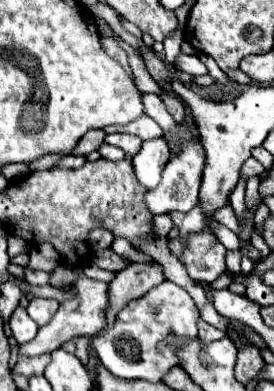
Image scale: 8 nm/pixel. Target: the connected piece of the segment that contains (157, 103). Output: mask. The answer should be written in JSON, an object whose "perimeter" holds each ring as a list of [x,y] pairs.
{"perimeter":[[[141,92],[141,102],[143,102],[143,110],[147,116],[151,116],[165,132],[171,132],[177,128],[177,122],[173,120],[173,116],[167,112],[163,100],[157,94],[145,94]]]}

